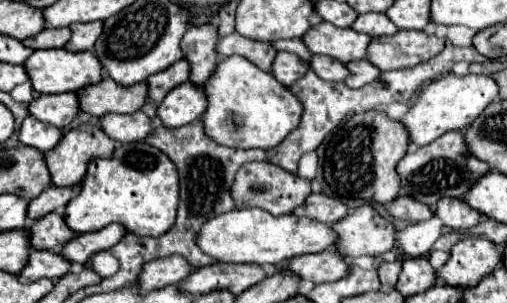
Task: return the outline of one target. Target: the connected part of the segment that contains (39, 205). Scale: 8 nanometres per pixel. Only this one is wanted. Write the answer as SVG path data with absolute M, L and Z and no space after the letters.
M80 183L76 187L48 187L48 189L44 189L36 199L30 201L28 217L40 219L46 213L52 213L56 209L64 209L68 205L68 201L80 193L80 189L82 189Z

